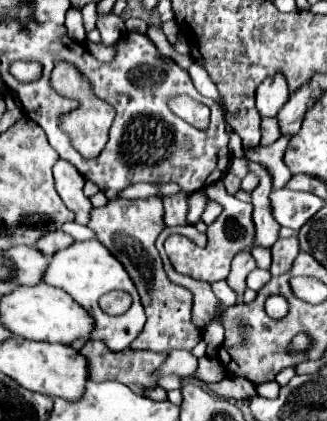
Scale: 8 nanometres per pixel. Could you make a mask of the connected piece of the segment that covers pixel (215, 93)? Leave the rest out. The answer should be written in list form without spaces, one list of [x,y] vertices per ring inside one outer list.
[[[193,64],[193,66],[189,68],[189,74],[191,74],[193,84],[195,84],[195,88],[199,90],[199,94],[201,94],[201,96],[205,96],[205,98],[215,100],[215,102],[221,106],[221,112],[223,112],[223,116],[225,116],[227,112],[225,112],[225,106],[223,106],[221,94],[219,94],[219,90],[217,90],[215,82],[211,82],[211,78],[209,78],[207,70],[203,70],[203,66],[199,66],[199,64]]]

